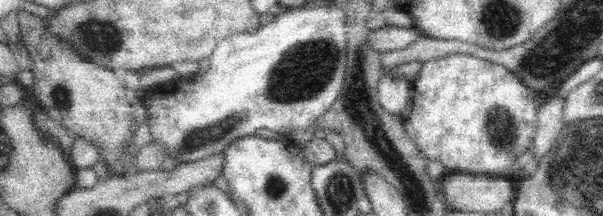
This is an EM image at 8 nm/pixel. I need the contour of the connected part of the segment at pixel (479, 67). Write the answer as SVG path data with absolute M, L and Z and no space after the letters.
M456 52L424 62L420 75L412 80L410 95L405 106L400 115L403 119L404 126L406 126L406 130L408 130L408 135L414 139L415 144L418 144L424 152L428 152L430 156L442 160L444 165L448 167L449 172L501 174L514 163L515 159L522 152L526 152L533 144L535 131L537 130L537 113L540 103L536 101L534 89L527 87L526 84L524 84L512 70L504 66L504 64L494 61L492 58L478 57L476 54L470 52Z

